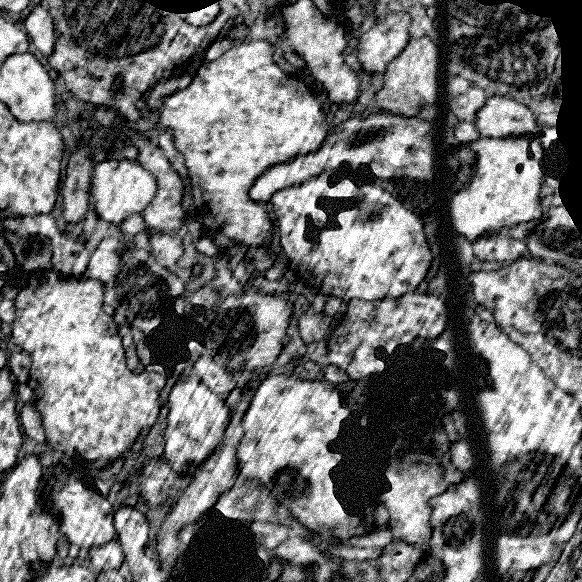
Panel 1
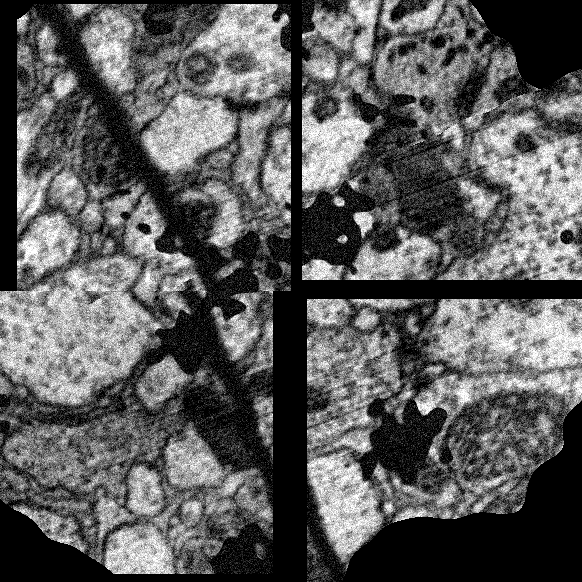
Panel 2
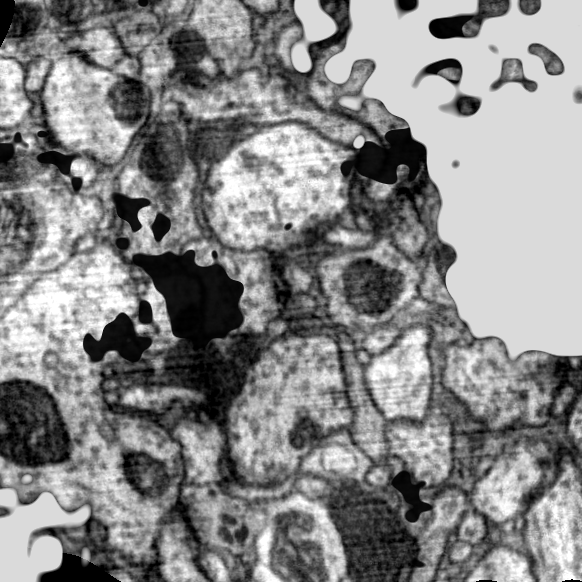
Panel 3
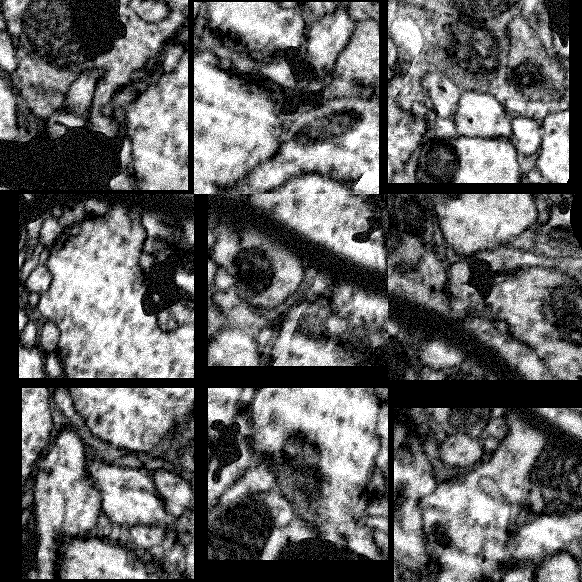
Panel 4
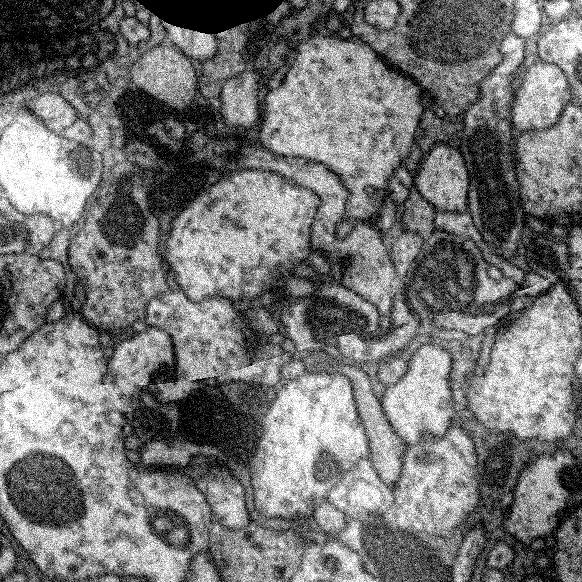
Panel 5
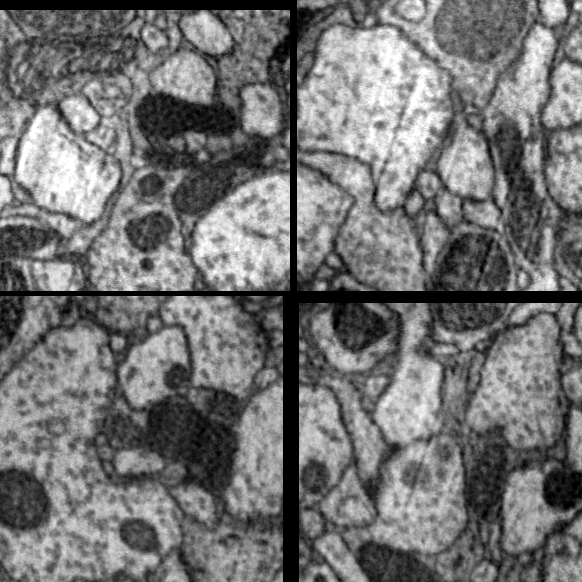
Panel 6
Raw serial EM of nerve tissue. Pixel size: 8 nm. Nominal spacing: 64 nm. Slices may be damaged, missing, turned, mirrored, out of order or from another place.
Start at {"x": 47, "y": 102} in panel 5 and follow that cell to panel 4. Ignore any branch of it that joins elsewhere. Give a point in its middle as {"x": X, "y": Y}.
{"x": 477, "y": 114}

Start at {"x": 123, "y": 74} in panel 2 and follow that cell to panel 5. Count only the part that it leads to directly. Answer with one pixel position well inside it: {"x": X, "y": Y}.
{"x": 532, "y": 389}

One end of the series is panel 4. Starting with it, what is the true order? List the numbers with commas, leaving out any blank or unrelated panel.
4, 1, 3, 5, 6, 2

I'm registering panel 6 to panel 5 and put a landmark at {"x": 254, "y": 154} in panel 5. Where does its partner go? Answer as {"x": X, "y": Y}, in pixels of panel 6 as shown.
{"x": 274, "y": 159}

